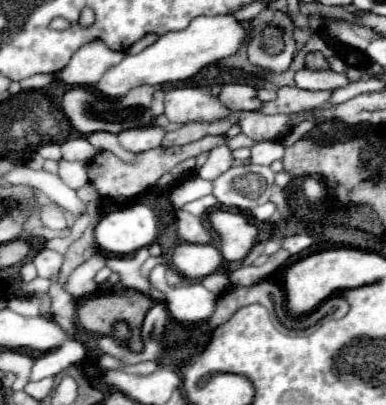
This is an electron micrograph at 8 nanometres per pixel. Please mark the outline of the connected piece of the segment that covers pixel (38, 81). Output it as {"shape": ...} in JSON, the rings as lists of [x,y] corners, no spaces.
{"shape":[[[34,74],[34,76],[30,76],[30,78],[20,80],[20,86],[22,86],[24,90],[30,90],[30,88],[42,88],[42,86],[46,86],[52,78],[54,78],[52,74]]]}

